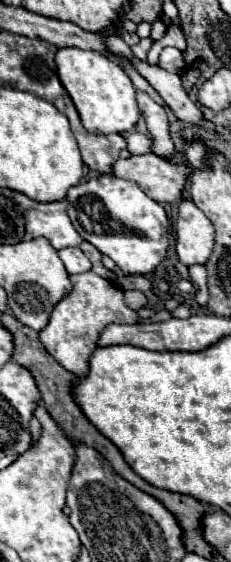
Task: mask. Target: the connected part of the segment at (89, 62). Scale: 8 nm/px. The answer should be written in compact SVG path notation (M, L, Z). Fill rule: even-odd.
M60 48L56 52L56 70L62 86L72 98L82 124L88 132L94 134L114 134L114 132L132 132L140 110L136 104L136 90L128 74L104 54L80 48Z

